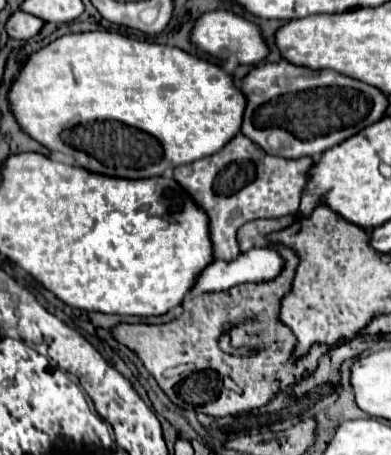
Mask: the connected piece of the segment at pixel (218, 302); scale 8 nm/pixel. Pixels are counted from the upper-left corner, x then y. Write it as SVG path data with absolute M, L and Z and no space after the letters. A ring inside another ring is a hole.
M282 244L282 258L286 260L286 268L282 270L282 276L278 276L278 280L270 280L266 284L240 284L240 286L232 286L228 290L222 292L202 292L196 296L188 296L184 300L184 314L178 316L174 322L170 324L118 324L112 334L114 338L128 346L130 350L134 350L138 354L138 358L142 360L142 364L146 366L146 370L156 378L156 382L160 384L160 388L168 394L168 398L184 408L184 402L192 408L196 408L196 412L204 412L210 414L214 418L220 416L236 416L240 412L248 412L254 408L262 408L266 406L272 398L276 398L280 392L284 392L286 388L296 386L304 376L308 376L310 372L314 372L318 368L320 358L340 346L342 342L336 342L334 346L328 344L312 344L312 348L308 350L306 356L294 360L292 352L296 348L296 336L290 332L290 328L286 328L286 324L280 320L280 304L282 298L290 292L296 268L298 268L298 254L294 252L294 248L286 248ZM238 320L240 324L232 330L232 344L234 346L254 346L258 348L256 356L248 356L248 358L240 358L240 356L224 356L224 352L218 348L218 336L222 334L222 324L224 322L234 322ZM248 328L268 328L268 332L264 336L256 336L252 342L244 338L244 332Z

